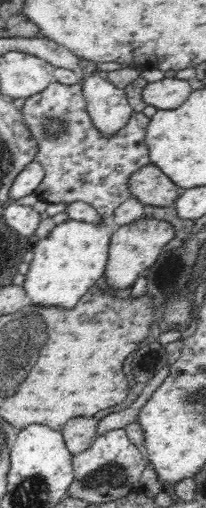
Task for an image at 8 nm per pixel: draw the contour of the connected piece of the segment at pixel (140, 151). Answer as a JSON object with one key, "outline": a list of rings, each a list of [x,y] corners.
{"outline":[[[51,82],[41,93],[25,100],[22,117],[24,123],[29,125],[28,128],[39,148],[36,160],[45,168],[45,179],[34,193],[39,200],[47,204],[71,205],[81,201],[91,205],[103,218],[114,216],[115,209],[131,197],[128,191],[129,179],[144,165],[151,164],[145,144],[149,118],[143,112],[132,112],[127,125],[119,133],[110,138],[103,138],[93,126],[86,110],[81,82],[73,85]]]}

